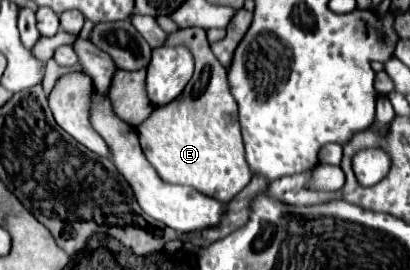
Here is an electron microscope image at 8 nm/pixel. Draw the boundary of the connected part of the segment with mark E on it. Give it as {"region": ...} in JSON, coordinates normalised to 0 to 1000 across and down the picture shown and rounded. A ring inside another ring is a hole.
{"region":[[[444,104],[410,133],[405,170],[449,163],[478,215],[478,259],[449,341],[405,393],[380,400],[332,489],[356,593],[400,674],[468,689],[502,726],[561,748],[615,659],[580,459],[580,400],[556,326],[546,244],[527,222],[493,104]]]}

